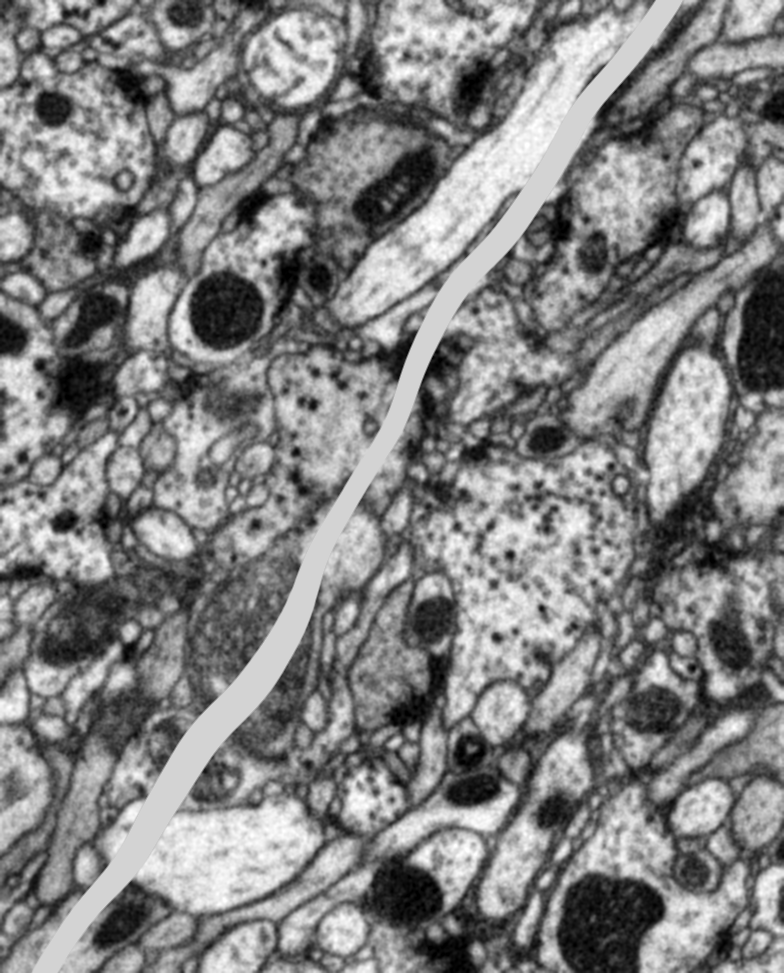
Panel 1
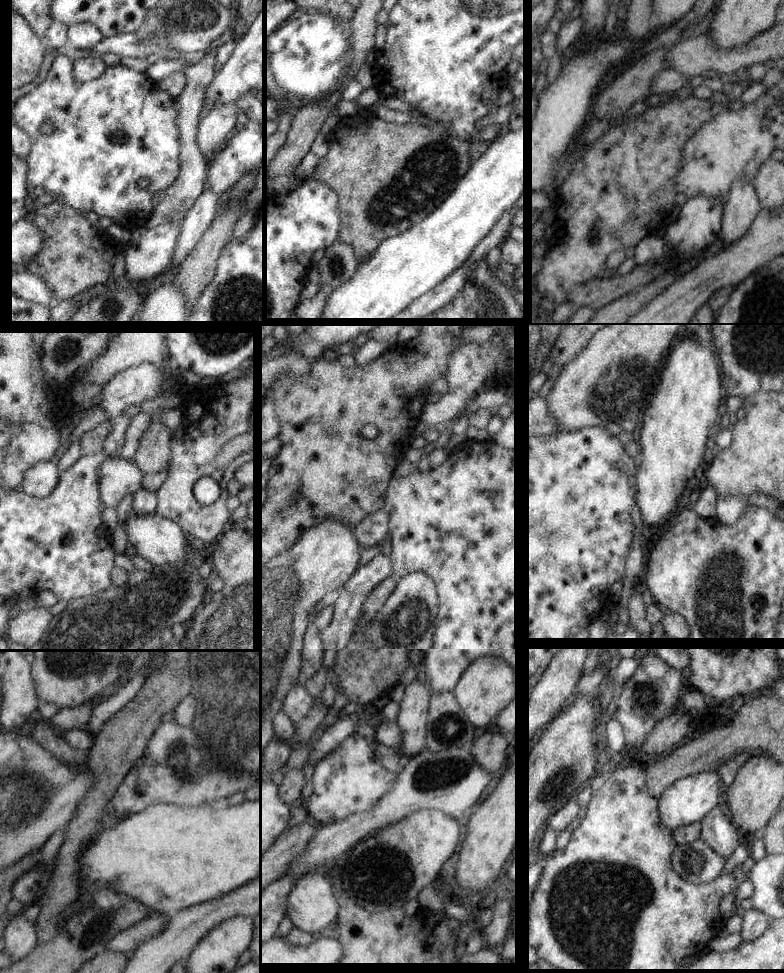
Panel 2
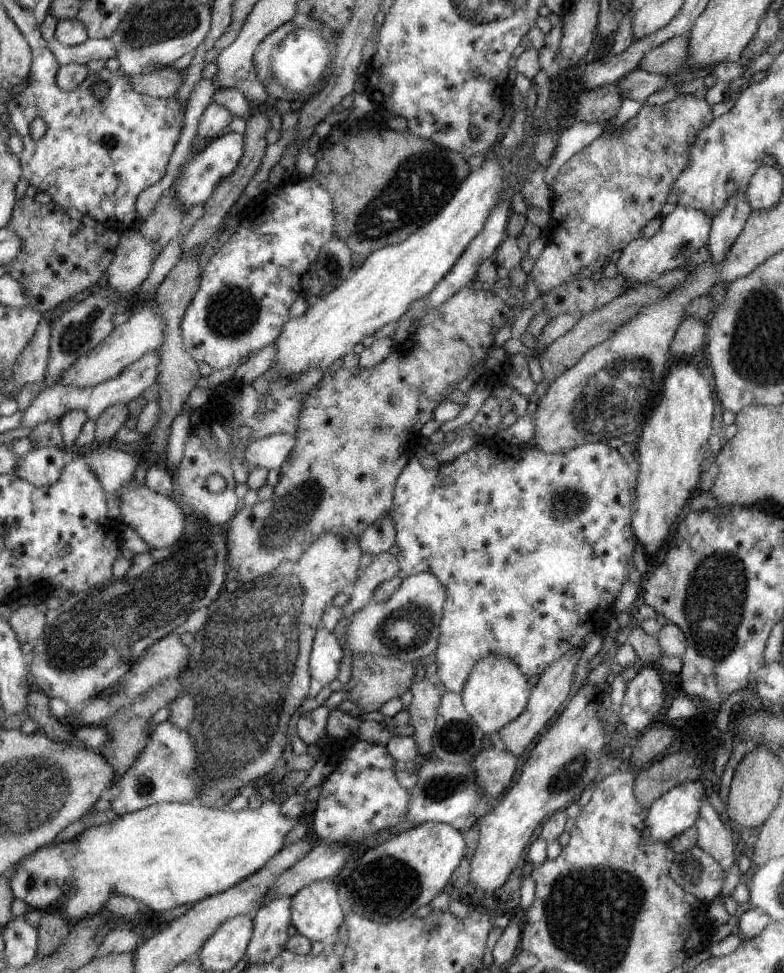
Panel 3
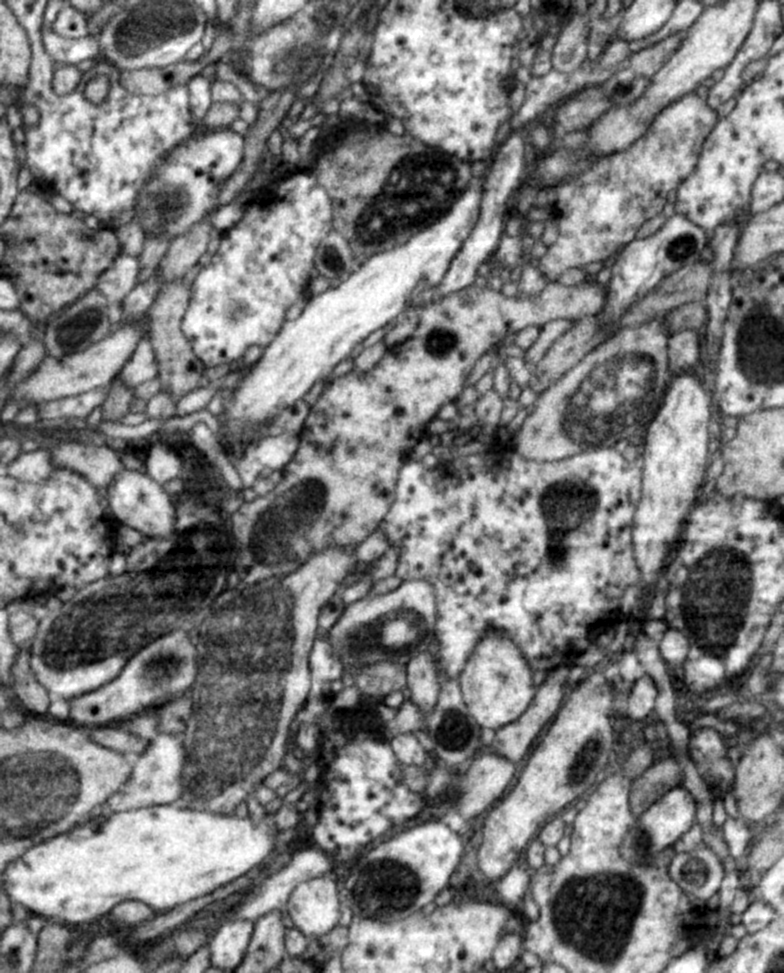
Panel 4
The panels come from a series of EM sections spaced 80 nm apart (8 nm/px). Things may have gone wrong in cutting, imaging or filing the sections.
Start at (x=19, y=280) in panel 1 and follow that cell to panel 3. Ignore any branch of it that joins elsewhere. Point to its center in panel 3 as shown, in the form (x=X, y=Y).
(x=4, y=290)

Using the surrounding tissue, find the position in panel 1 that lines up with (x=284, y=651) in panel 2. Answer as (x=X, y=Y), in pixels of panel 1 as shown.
(x=305, y=670)

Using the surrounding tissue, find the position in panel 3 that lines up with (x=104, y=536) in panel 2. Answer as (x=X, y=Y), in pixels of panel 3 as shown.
(x=113, y=528)

